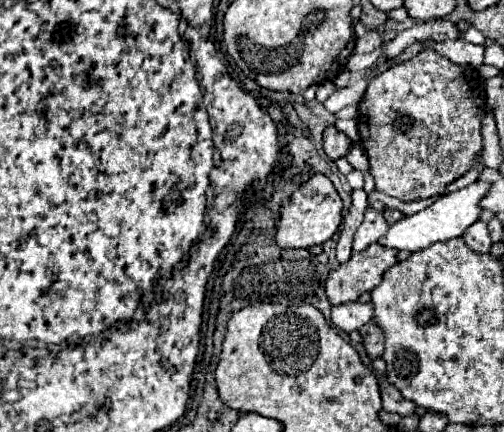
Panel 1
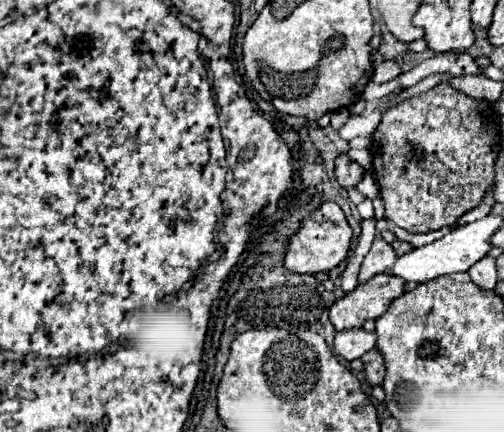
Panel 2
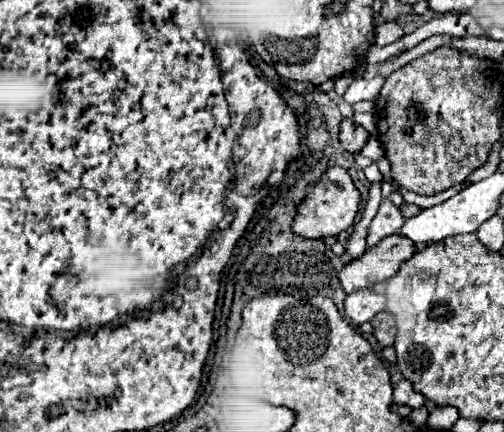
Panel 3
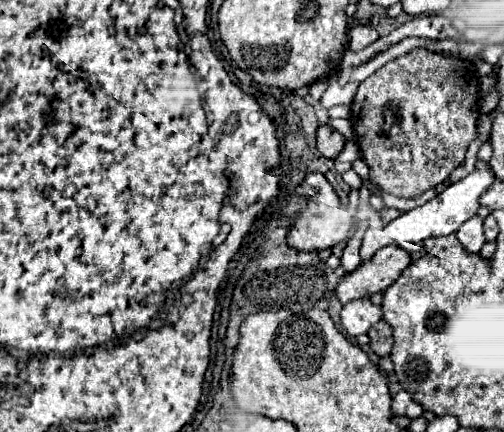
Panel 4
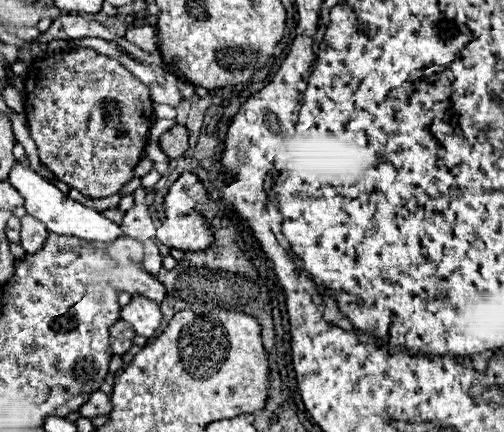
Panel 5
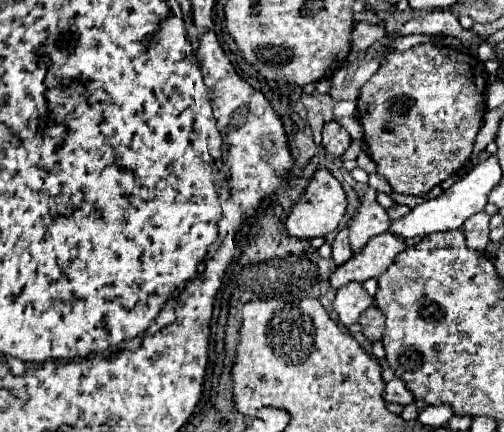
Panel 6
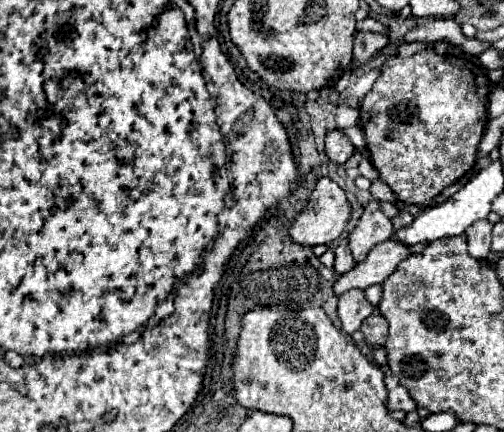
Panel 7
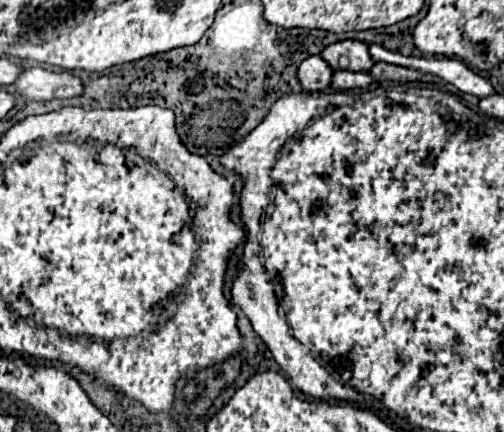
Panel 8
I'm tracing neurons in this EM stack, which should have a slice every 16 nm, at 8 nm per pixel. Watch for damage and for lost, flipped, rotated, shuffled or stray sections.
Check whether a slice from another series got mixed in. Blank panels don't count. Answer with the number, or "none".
8

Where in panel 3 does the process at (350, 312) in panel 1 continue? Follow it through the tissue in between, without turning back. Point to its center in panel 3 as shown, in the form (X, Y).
(362, 306)

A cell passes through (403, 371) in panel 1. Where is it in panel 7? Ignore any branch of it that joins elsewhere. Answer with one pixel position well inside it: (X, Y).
(455, 340)

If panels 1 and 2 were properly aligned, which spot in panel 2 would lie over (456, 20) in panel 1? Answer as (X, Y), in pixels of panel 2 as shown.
(474, 55)

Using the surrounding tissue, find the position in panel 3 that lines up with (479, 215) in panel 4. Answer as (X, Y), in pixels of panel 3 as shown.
(500, 214)

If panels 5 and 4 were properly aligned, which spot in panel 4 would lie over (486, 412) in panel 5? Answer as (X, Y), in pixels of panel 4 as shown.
(16, 412)

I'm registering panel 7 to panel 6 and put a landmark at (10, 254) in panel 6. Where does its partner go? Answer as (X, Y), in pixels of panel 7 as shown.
(8, 246)

